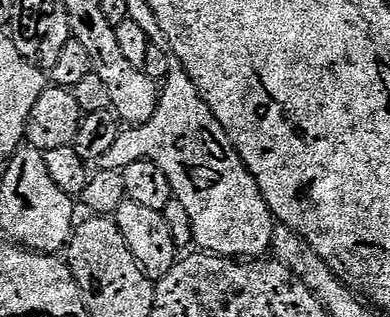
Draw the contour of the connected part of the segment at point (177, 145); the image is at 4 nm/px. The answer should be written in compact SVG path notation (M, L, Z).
M170 69L159 90L157 111L148 121L122 129L115 144L111 144L111 149L103 152L99 166L101 170L124 172L136 162L154 162L163 172L163 176L171 180L174 199L183 202L190 216L192 241L201 245L198 247L202 251L218 254L220 258L238 260L257 260L270 253L275 229L273 213L267 208L259 184L255 184L251 172L243 164L229 133L223 128L223 124L219 124L219 120L215 120L211 108L205 103L203 96L199 96L195 84L185 70Z

